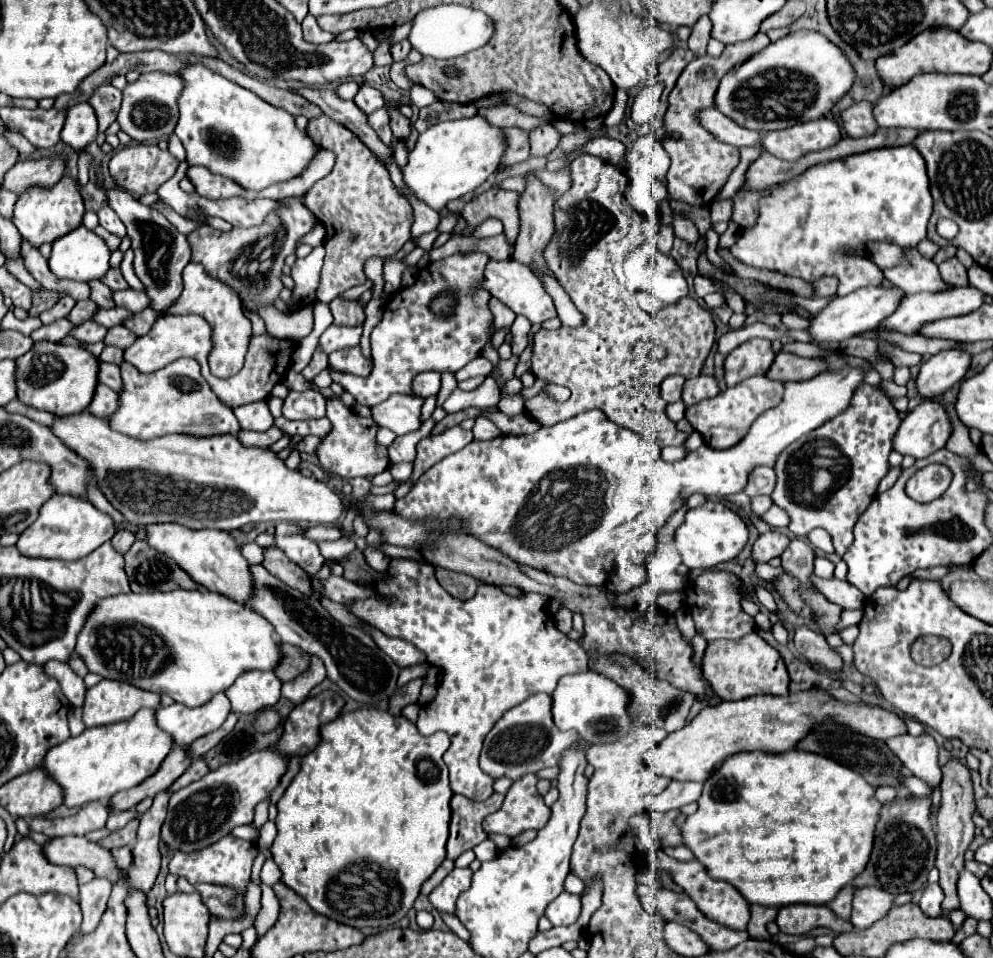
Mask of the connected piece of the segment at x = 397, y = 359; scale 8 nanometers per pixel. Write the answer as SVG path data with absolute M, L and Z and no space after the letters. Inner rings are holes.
M473 252L473 254L455 254L455 256L447 256L443 260L437 262L429 262L425 268L419 270L419 276L415 280L413 286L401 288L399 292L391 294L391 302L385 304L383 310L383 318L381 322L373 328L370 335L370 346L373 362L373 374L367 376L365 380L361 380L359 376L351 376L351 374L339 374L333 372L333 380L339 382L347 392L351 392L357 400L357 404L363 406L375 406L383 400L387 400L391 394L399 392L399 394L411 394L411 380L415 374L425 372L429 368L437 368L439 372L457 372L461 370L469 360L477 358L487 342L487 332L489 332L489 324L493 320L493 314L487 308L487 302L491 298L491 294L485 288L479 288L479 282L483 280L483 270L485 264L489 262L489 256L483 252ZM445 288L451 288L451 292L457 298L457 306L451 318L437 318L431 310L429 310L429 302Z

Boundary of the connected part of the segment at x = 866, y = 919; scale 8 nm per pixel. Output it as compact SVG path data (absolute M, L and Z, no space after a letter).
M857 888L853 894L853 914L851 914L851 924L853 928L869 928L873 926L879 918L883 918L893 904L893 894L881 890L881 888Z

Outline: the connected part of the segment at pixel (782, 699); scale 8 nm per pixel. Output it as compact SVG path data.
M821 690L799 692L789 696L751 696L737 702L719 702L715 706L703 708L685 728L679 732L667 734L663 742L659 742L651 752L645 754L645 764L657 776L665 776L669 780L685 780L685 782L705 782L727 756L761 750L761 752L785 752L801 740L809 728L821 724L825 718L835 716L835 720L843 720L851 730L887 740L897 734L905 734L905 724L901 716L895 712L883 710L879 706L867 704L847 704L837 702Z

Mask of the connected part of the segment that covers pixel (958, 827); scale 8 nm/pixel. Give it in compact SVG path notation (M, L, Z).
M951 760L943 766L943 780L941 780L941 808L937 814L937 870L939 870L939 886L943 888L943 916L951 910L959 908L957 896L957 880L959 872L963 870L963 854L973 840L973 812L975 812L975 798L973 798L973 784L969 776L969 768L959 764L959 760Z

